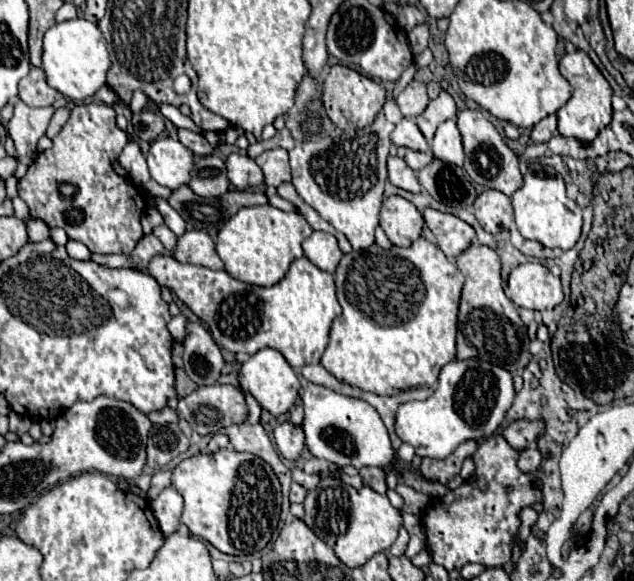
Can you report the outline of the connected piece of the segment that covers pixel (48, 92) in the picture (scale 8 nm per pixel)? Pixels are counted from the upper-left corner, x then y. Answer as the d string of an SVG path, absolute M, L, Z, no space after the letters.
M32 67L18 87L18 97L30 107L48 107L54 103L54 95L56 91L46 83L46 75L38 67Z

